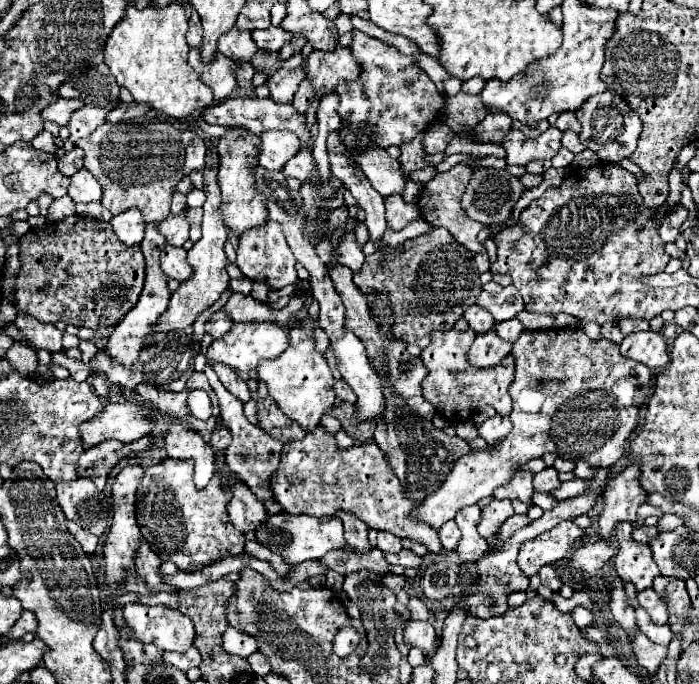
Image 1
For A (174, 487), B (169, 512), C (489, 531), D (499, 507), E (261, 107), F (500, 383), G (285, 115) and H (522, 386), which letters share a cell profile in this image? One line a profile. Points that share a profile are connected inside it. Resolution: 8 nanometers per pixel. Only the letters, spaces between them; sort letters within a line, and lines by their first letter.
A B
C D
E G
F
H

